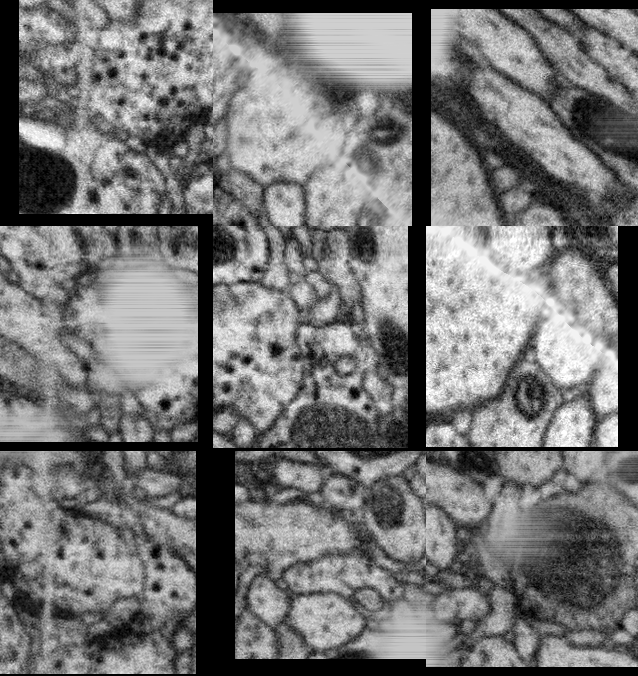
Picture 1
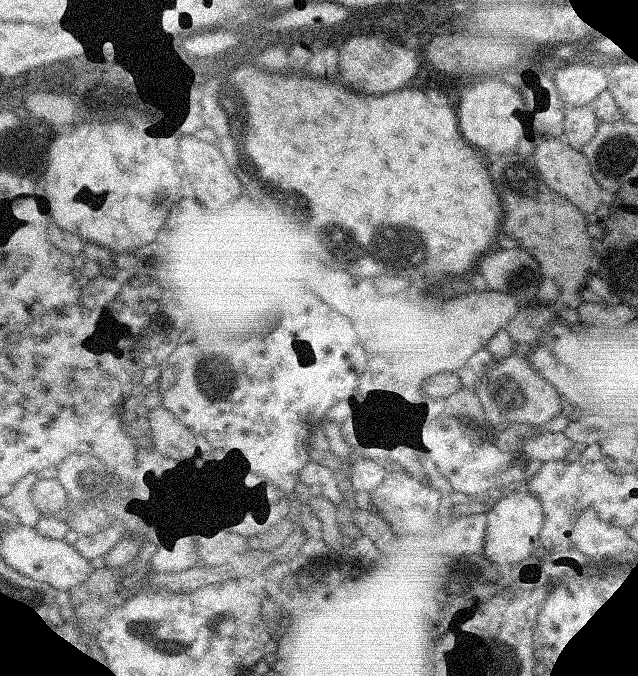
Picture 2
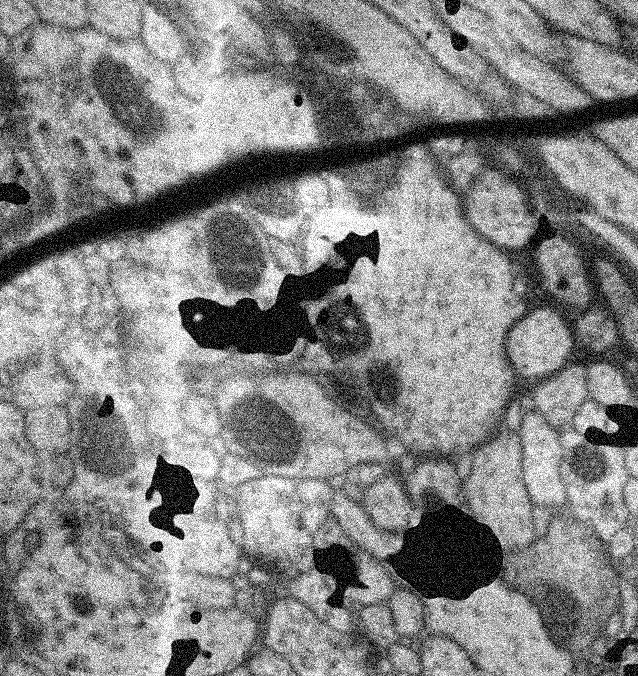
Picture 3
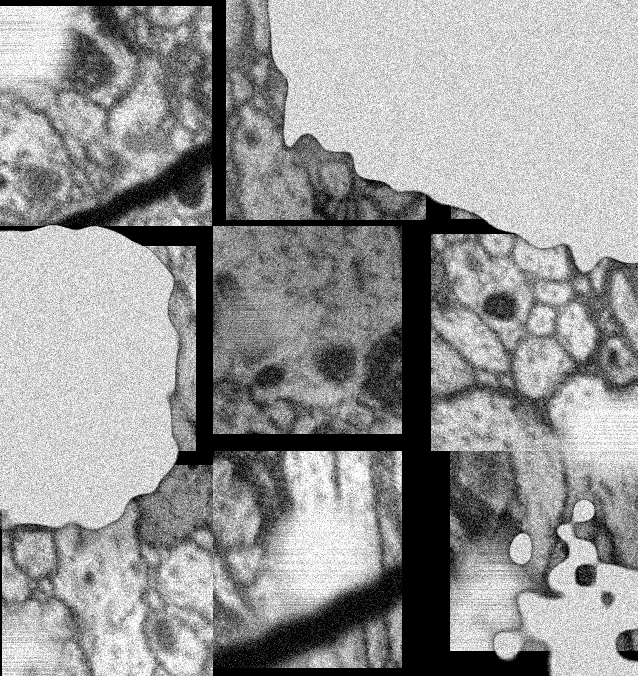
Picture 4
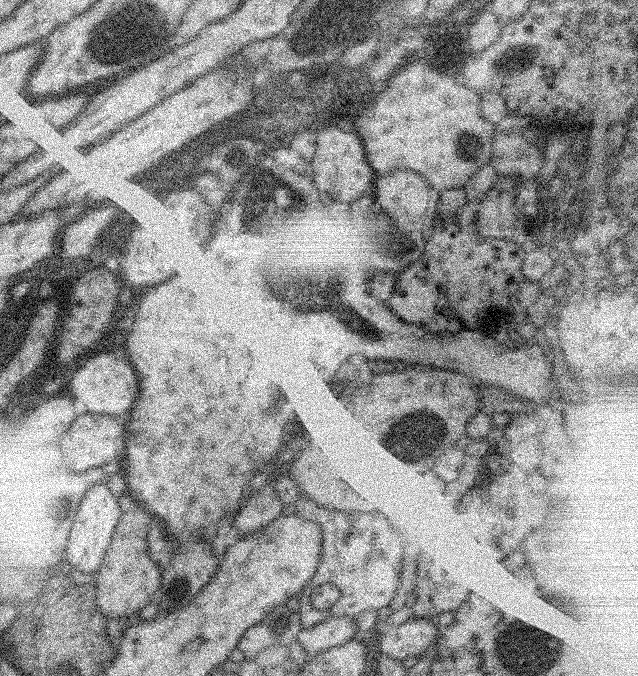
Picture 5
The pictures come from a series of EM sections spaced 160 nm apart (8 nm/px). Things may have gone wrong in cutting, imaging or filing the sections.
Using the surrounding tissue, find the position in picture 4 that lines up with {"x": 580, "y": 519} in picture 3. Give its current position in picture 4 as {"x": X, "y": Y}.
{"x": 455, "y": 277}

